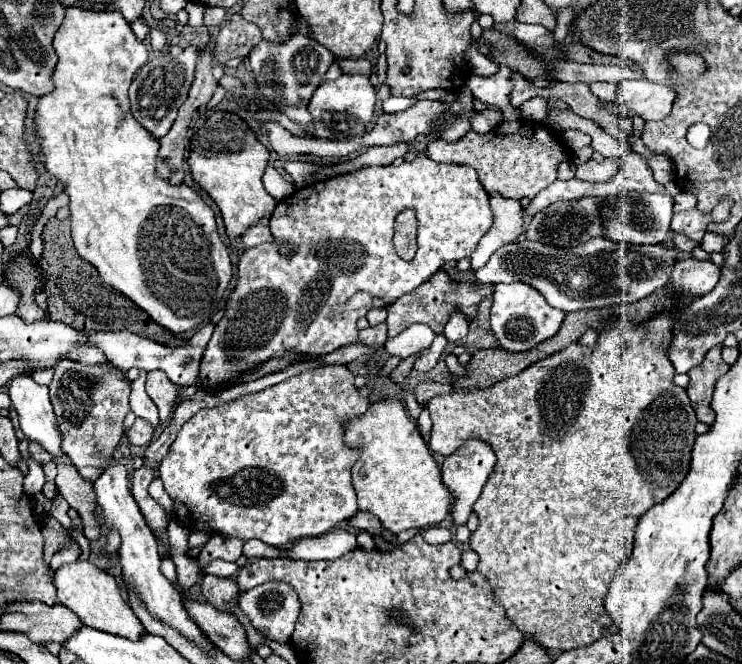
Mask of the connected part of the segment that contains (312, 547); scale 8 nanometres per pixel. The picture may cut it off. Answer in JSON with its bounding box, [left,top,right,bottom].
[288,530,358,560]

